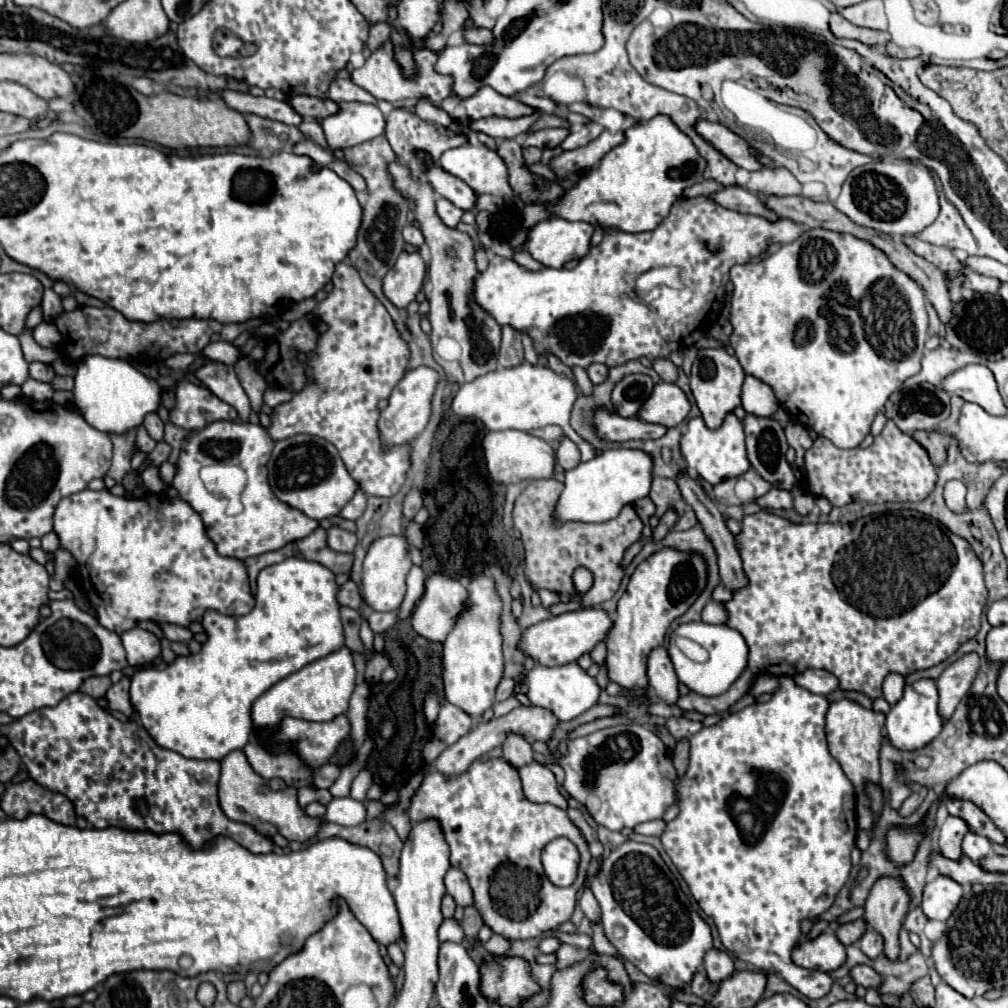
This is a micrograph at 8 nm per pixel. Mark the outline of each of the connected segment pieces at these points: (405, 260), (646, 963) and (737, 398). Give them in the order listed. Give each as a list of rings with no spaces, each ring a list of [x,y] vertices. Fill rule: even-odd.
[[[421,251],[401,253],[395,267],[383,279],[383,291],[397,307],[407,307],[419,293],[427,273]]]
[[[627,839],[601,861],[601,869],[591,881],[591,891],[601,907],[601,925],[605,937],[629,963],[633,963],[647,977],[659,979],[665,985],[689,985],[695,971],[703,965],[705,951],[713,947],[711,929],[691,907],[687,895],[681,891],[675,875],[669,871],[655,847]]]
[[[699,349],[697,359],[691,369],[691,391],[697,407],[701,409],[701,417],[707,427],[719,427],[729,411],[741,405],[741,385],[745,381],[743,367],[739,361],[729,355],[725,349]]]

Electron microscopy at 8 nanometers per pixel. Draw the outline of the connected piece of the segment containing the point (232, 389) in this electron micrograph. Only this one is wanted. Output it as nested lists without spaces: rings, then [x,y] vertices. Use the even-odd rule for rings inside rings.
[[[207,361],[205,365],[201,365],[195,371],[195,377],[207,389],[211,389],[219,399],[223,399],[225,403],[235,407],[241,419],[249,417],[249,411],[251,411],[249,397],[243,391],[233,367],[227,367],[223,363],[215,363],[215,361]]]

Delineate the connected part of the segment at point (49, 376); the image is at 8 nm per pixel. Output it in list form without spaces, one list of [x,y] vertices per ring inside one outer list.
[[[33,361],[33,363],[29,363],[29,375],[31,375],[33,379],[37,379],[37,381],[51,383],[51,381],[53,381],[53,377],[55,377],[55,371],[53,371],[53,365]]]

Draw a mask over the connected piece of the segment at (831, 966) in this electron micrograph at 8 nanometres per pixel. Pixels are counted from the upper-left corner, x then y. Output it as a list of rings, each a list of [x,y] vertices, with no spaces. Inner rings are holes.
[[[821,933],[817,939],[801,941],[793,953],[793,963],[805,969],[819,969],[819,971],[835,971],[847,961],[847,949],[833,933]]]

